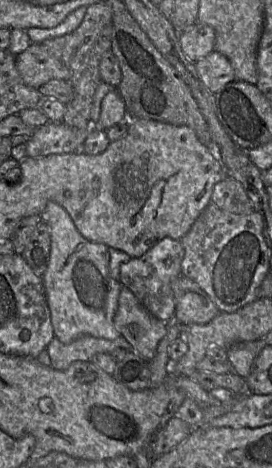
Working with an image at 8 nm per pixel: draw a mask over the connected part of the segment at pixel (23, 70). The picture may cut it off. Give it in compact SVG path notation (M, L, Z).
M33 43L16 56L16 68L25 85L38 89L50 80L71 78L70 69L57 58L51 56L40 43Z

